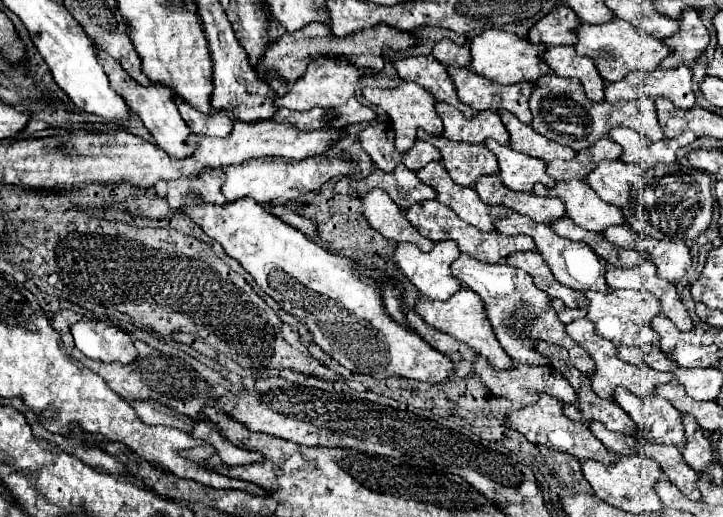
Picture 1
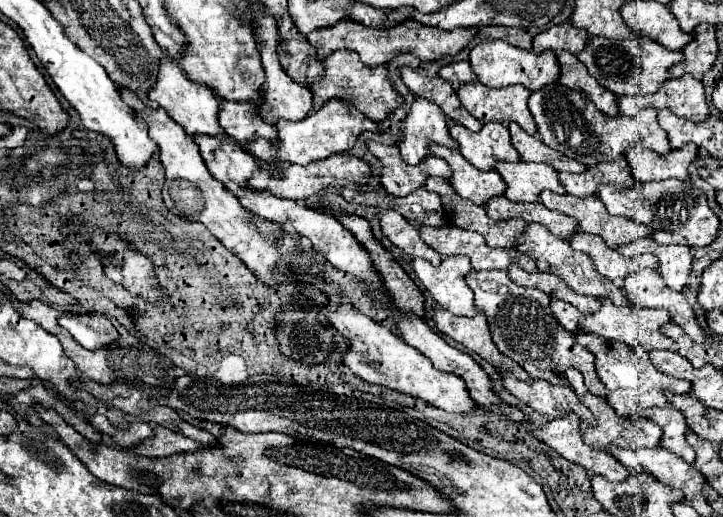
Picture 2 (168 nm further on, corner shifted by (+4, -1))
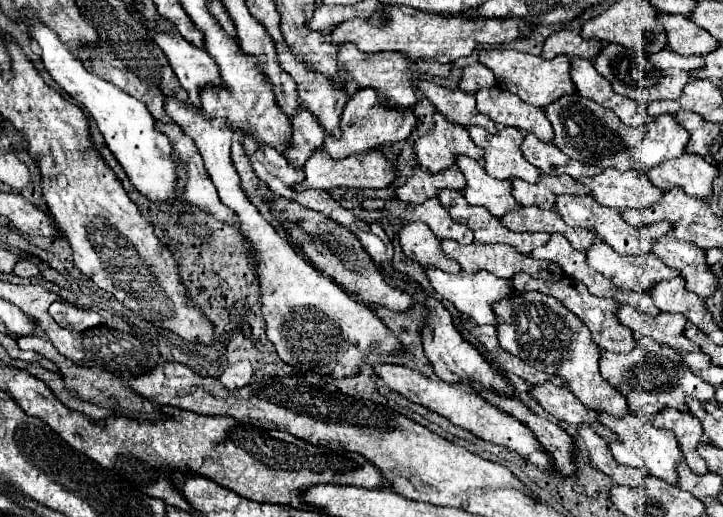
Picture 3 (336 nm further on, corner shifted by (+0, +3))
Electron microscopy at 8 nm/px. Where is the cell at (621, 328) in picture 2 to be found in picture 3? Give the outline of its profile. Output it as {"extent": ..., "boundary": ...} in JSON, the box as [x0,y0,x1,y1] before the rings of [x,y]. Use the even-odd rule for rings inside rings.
{"extent":[616,306,700,352],"boundary":[[[620,306],[618,312],[616,312],[618,320],[628,326],[636,340],[640,338],[652,338],[656,342],[664,342],[672,348],[678,348],[678,350],[686,350],[686,352],[700,352],[700,346],[690,342],[686,336],[684,336],[684,328],[686,328],[686,316],[682,314],[668,314],[668,312],[662,312],[660,316],[648,316],[644,312],[638,312],[634,310],[632,306]]]}

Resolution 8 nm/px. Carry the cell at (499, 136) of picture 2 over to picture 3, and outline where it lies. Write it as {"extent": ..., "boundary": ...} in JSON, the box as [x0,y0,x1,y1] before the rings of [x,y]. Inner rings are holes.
{"extent":[470,126,540,182],"boundary":[[[470,126],[470,138],[484,150],[484,168],[496,180],[522,178],[526,182],[538,182],[540,170],[532,166],[520,152],[522,132],[516,128],[502,128],[498,134],[488,134],[484,128]]]}

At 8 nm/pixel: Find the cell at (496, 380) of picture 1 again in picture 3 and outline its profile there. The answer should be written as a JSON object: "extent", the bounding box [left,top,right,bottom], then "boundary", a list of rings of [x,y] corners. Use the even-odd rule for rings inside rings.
{"extent":[532,382,616,442],"boundary":[[[544,382],[544,384],[532,388],[532,396],[540,402],[540,406],[542,406],[548,414],[556,416],[558,420],[568,422],[568,424],[574,424],[574,426],[590,424],[604,440],[614,442],[616,436],[612,434],[612,430],[608,430],[606,426],[602,426],[602,424],[598,422],[596,412],[588,410],[568,388],[564,388],[564,386],[554,386],[552,382]]]}

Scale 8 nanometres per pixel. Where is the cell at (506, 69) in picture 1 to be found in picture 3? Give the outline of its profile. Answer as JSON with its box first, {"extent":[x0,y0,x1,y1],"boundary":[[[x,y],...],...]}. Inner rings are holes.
{"extent":[480,48,574,108],"boundary":[[[494,48],[494,50],[480,50],[480,62],[494,72],[496,84],[502,86],[502,90],[510,90],[518,94],[526,104],[536,106],[536,108],[546,108],[560,96],[574,92],[574,84],[570,80],[570,58],[568,56],[544,60],[542,56],[522,54],[510,48]]]}

